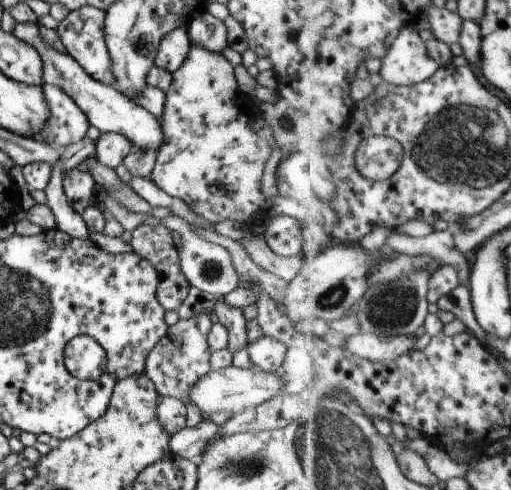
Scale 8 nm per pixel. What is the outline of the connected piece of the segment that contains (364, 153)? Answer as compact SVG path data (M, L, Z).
M388 135L368 137L360 145L354 166L362 176L383 181L392 178L402 168L405 146Z

